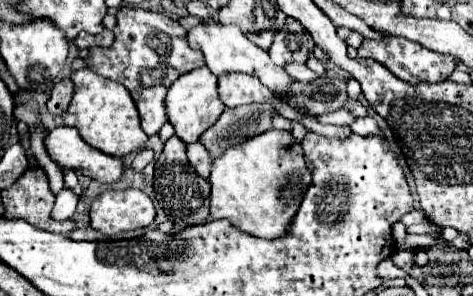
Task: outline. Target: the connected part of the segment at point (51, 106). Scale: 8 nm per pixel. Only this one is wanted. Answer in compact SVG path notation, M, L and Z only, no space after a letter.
M62 79L52 89L52 95L48 99L48 111L52 115L62 115L68 109L68 105L72 101L72 95L74 95L74 83L72 83L72 79Z

